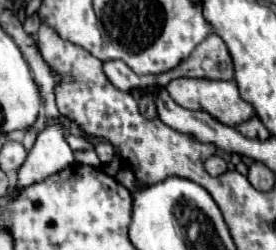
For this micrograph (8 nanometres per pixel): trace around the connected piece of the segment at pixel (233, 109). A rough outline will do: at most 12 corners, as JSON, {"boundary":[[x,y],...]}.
{"boundary":[[177,78],[179,106],[209,112],[225,126],[255,116],[233,80]]}

